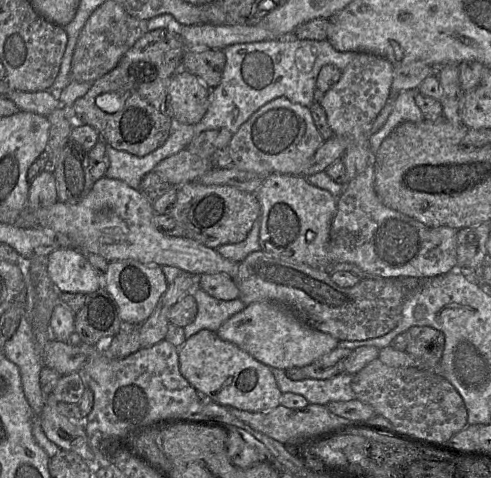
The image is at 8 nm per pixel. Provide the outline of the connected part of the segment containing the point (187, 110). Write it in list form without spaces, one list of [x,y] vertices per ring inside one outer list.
[[[184,67],[181,69],[171,77],[168,86],[169,104],[176,124],[192,125],[206,114],[211,89]]]

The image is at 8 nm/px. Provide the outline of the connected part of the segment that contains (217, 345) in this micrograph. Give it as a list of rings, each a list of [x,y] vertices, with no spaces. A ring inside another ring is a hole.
[[[202,329],[178,348],[179,369],[182,376],[199,394],[215,403],[243,411],[269,411],[280,405],[282,392],[271,368],[233,343],[222,340],[216,332]]]

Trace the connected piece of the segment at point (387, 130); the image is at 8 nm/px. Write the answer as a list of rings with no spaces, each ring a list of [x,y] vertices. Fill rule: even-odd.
[[[405,90],[396,96],[394,108],[385,124],[370,140],[371,152],[374,154],[380,148],[384,139],[400,124],[404,122],[422,122],[423,114],[415,102],[417,90]]]

